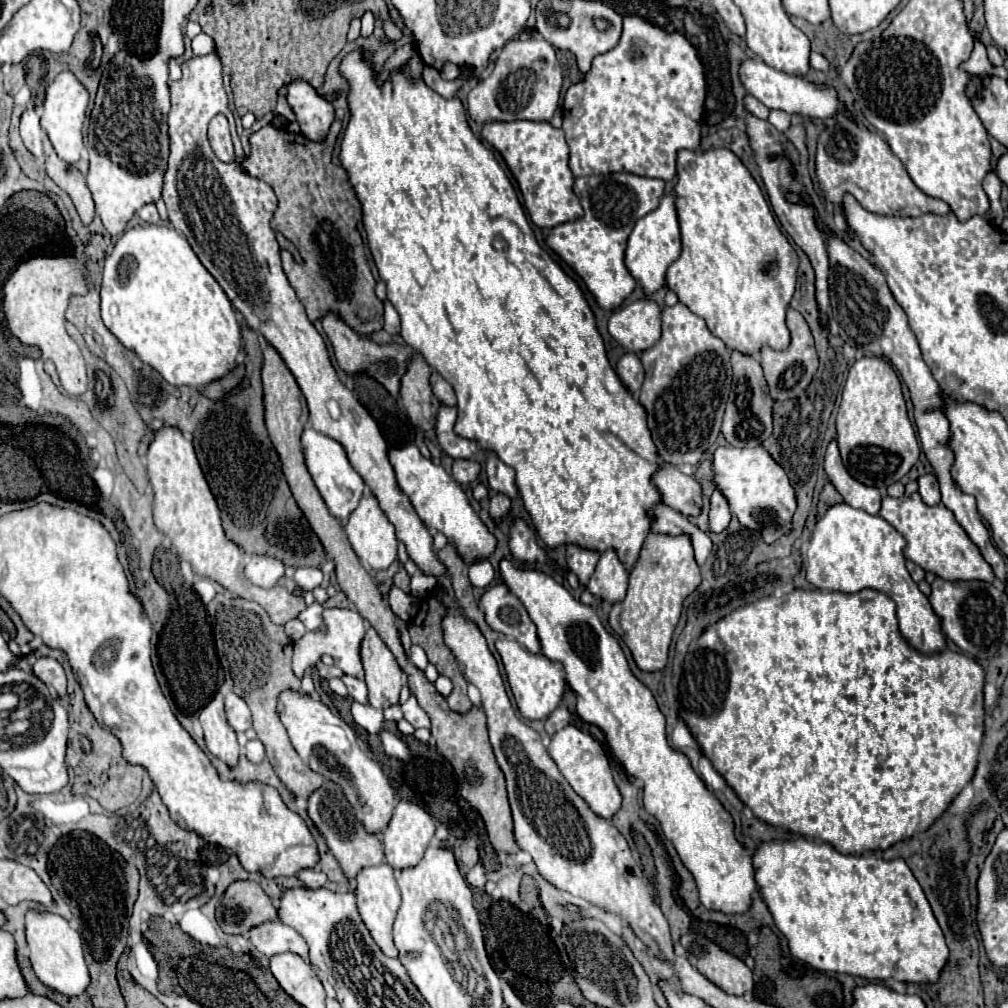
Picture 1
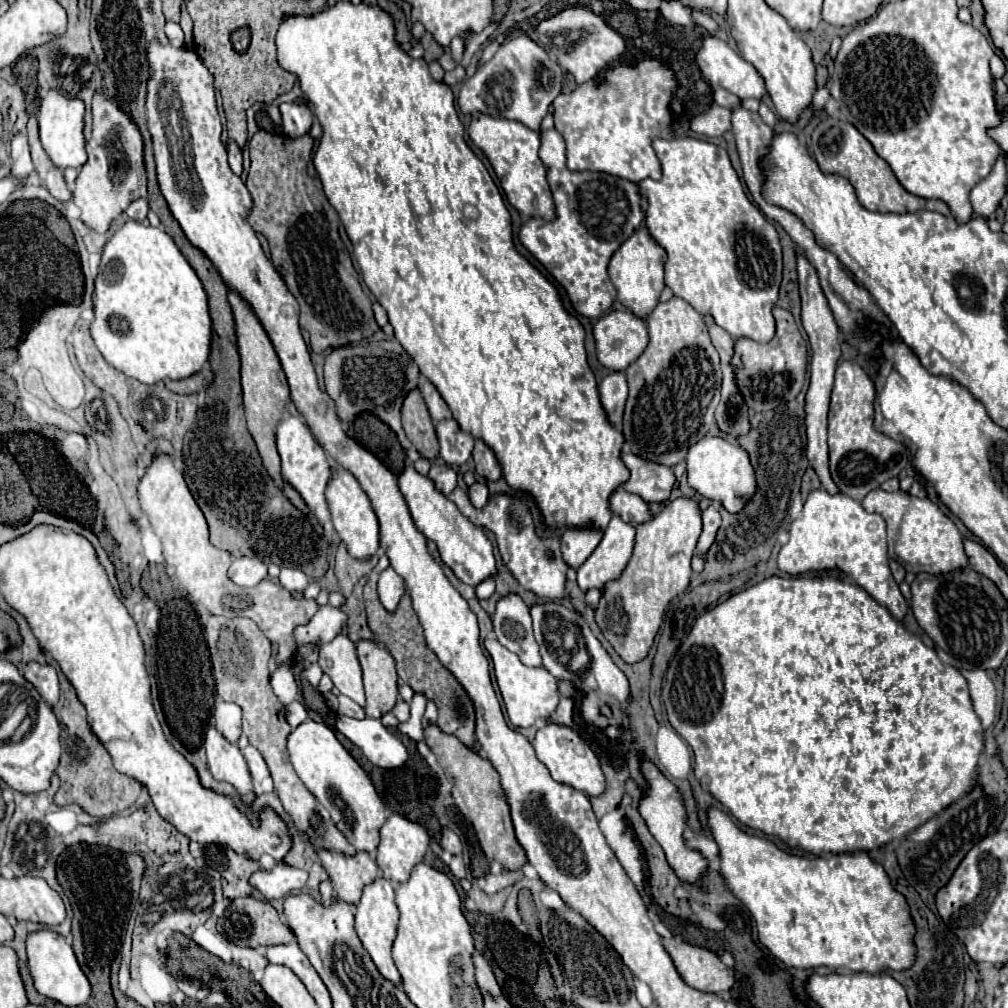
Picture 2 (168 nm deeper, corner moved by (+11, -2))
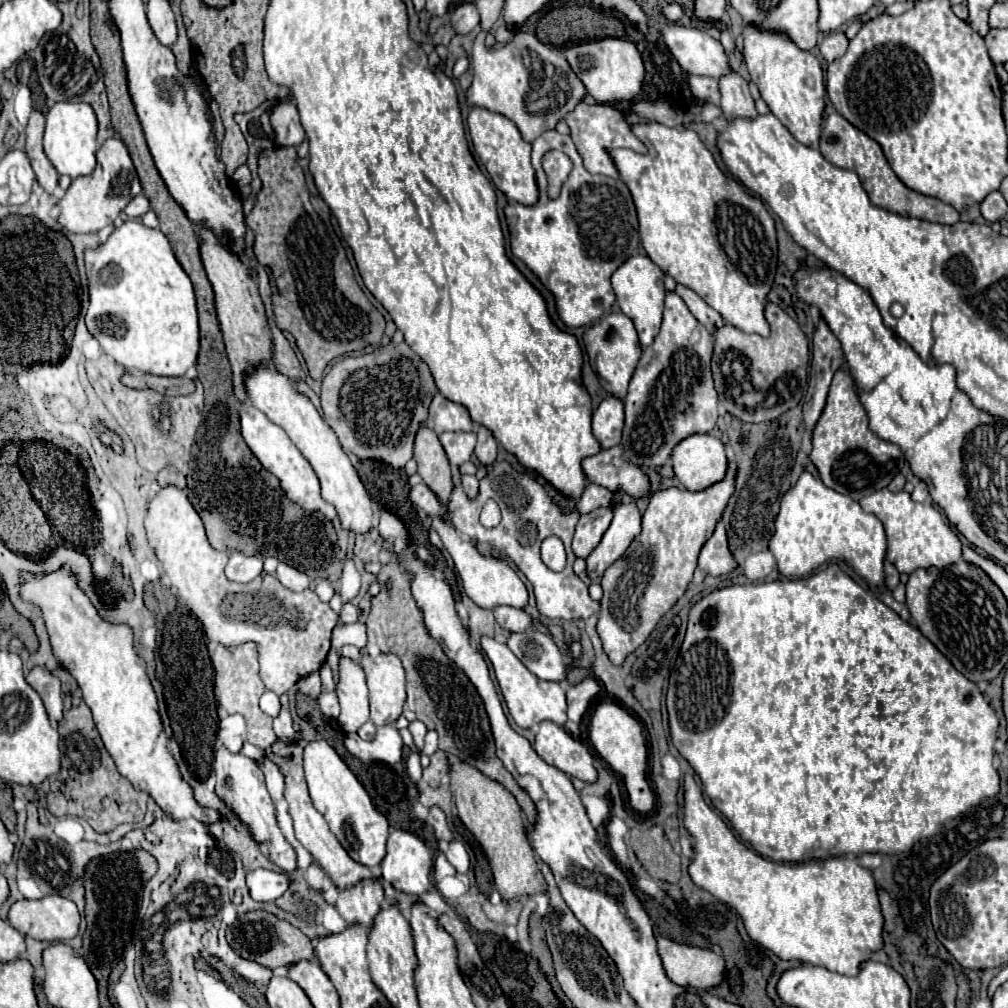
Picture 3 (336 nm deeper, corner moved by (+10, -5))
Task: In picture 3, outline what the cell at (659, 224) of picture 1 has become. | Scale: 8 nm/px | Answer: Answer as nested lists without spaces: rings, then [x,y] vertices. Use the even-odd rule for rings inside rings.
[[[632,255],[630,259],[626,259],[626,263],[622,263],[614,275],[612,275],[612,289],[616,293],[616,301],[620,311],[632,319],[638,337],[640,337],[640,345],[648,347],[652,343],[652,339],[658,335],[660,329],[660,321],[662,321],[662,309],[664,309],[664,271],[652,263],[652,259],[648,255]]]

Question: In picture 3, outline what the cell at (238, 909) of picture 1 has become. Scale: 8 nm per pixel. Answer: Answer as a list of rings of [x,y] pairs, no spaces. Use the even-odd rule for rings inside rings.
[[[262,909],[248,911],[242,917],[238,917],[238,921],[226,929],[226,939],[240,957],[256,961],[270,969],[276,969],[280,965],[288,965],[300,959],[314,959],[314,945],[300,929],[292,927],[288,921]]]

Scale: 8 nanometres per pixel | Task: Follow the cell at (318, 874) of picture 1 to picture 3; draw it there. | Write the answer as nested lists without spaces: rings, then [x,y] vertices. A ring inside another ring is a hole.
[[[254,869],[246,881],[248,881],[252,899],[260,903],[276,901],[292,885],[292,879],[288,873],[270,871],[270,869]]]

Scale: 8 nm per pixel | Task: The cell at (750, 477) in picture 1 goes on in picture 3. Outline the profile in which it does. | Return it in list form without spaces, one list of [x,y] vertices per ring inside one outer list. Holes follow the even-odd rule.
[[[692,435],[672,451],[672,467],[688,491],[704,491],[726,477],[724,443],[712,435]]]

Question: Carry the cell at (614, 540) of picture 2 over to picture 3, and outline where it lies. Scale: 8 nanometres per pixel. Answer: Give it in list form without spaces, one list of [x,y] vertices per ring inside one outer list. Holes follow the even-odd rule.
[[[622,503],[614,511],[614,519],[608,531],[604,533],[600,545],[586,559],[588,577],[592,581],[602,579],[604,571],[624,555],[624,551],[630,547],[630,543],[638,533],[640,533],[640,511],[636,503],[628,503],[628,505]]]

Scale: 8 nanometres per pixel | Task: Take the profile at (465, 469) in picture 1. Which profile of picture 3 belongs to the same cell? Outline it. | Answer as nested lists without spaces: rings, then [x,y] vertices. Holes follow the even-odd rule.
[[[426,483],[416,485],[416,487],[410,491],[410,499],[412,499],[412,503],[418,505],[426,515],[442,515],[442,511],[444,511],[438,495],[436,495]]]

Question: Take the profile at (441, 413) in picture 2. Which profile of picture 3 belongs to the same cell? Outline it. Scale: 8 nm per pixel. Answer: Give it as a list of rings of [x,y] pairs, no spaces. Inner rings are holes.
[[[436,391],[428,407],[428,427],[438,435],[444,431],[474,431],[474,423],[466,407],[448,401],[440,391]]]

